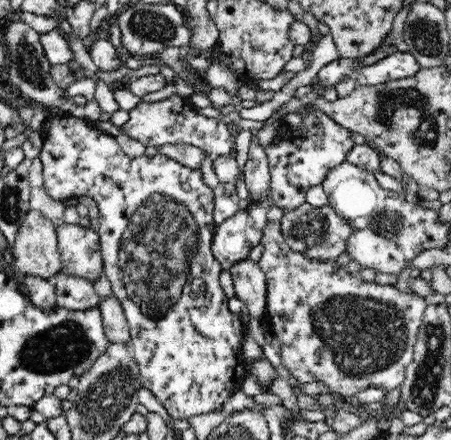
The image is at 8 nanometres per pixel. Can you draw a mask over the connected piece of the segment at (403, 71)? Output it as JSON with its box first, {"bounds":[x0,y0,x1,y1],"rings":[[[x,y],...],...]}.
{"bounds":[357,52,421,86],"rings":[[[397,52],[390,57],[382,58],[371,66],[362,66],[357,82],[361,86],[375,86],[384,82],[401,80],[417,74],[421,66],[416,58],[408,52]]]}

